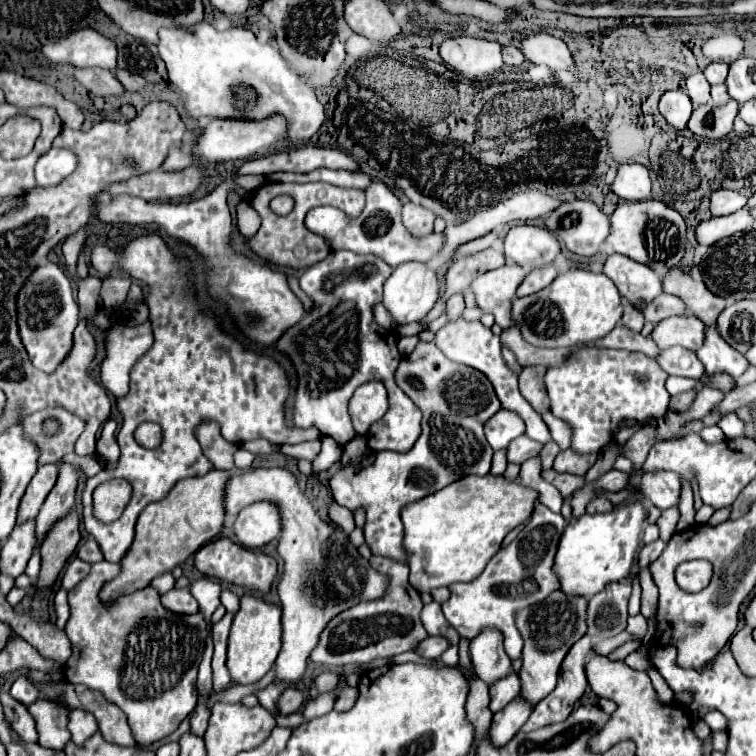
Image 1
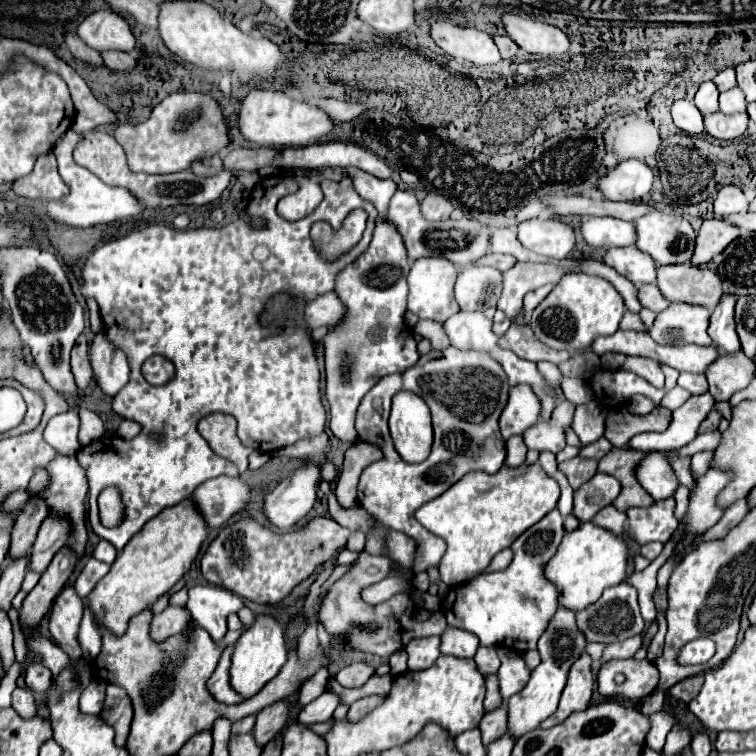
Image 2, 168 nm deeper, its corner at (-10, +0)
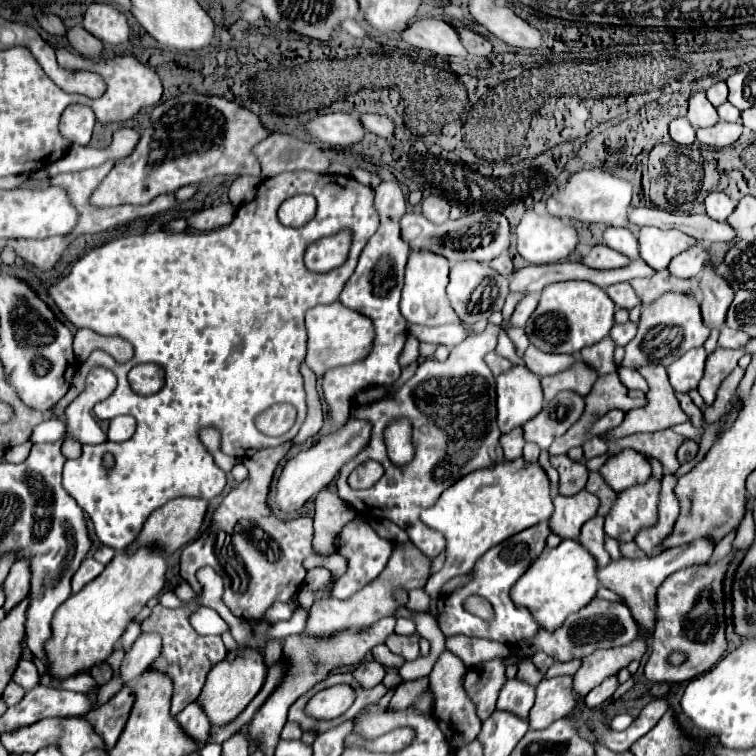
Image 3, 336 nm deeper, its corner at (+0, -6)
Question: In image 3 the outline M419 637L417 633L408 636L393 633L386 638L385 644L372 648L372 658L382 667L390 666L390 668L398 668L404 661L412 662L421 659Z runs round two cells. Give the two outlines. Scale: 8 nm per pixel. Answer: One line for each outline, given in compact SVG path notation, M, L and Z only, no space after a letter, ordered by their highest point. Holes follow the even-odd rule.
M393 633L386 638L385 645L397 656L404 658L405 661L412 662L422 657L419 637L417 633L408 636Z
M385 644L374 646L371 650L372 658L378 662L382 667L390 666L390 668L398 668L404 663L405 659L397 656L387 648Z

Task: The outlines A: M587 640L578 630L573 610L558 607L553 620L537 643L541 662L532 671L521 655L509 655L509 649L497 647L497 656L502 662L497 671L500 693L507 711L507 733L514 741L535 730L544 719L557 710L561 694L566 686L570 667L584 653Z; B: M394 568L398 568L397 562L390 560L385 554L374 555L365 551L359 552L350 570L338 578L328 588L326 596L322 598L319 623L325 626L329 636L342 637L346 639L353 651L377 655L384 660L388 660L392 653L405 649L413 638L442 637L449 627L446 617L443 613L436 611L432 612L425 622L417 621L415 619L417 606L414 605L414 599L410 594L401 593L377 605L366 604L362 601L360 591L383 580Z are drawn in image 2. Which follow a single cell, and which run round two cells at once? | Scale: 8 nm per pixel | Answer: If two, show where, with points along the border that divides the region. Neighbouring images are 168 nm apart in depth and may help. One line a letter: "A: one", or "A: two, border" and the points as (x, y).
A: two, border (531, 671), (525, 685), (505, 701)
B: one

